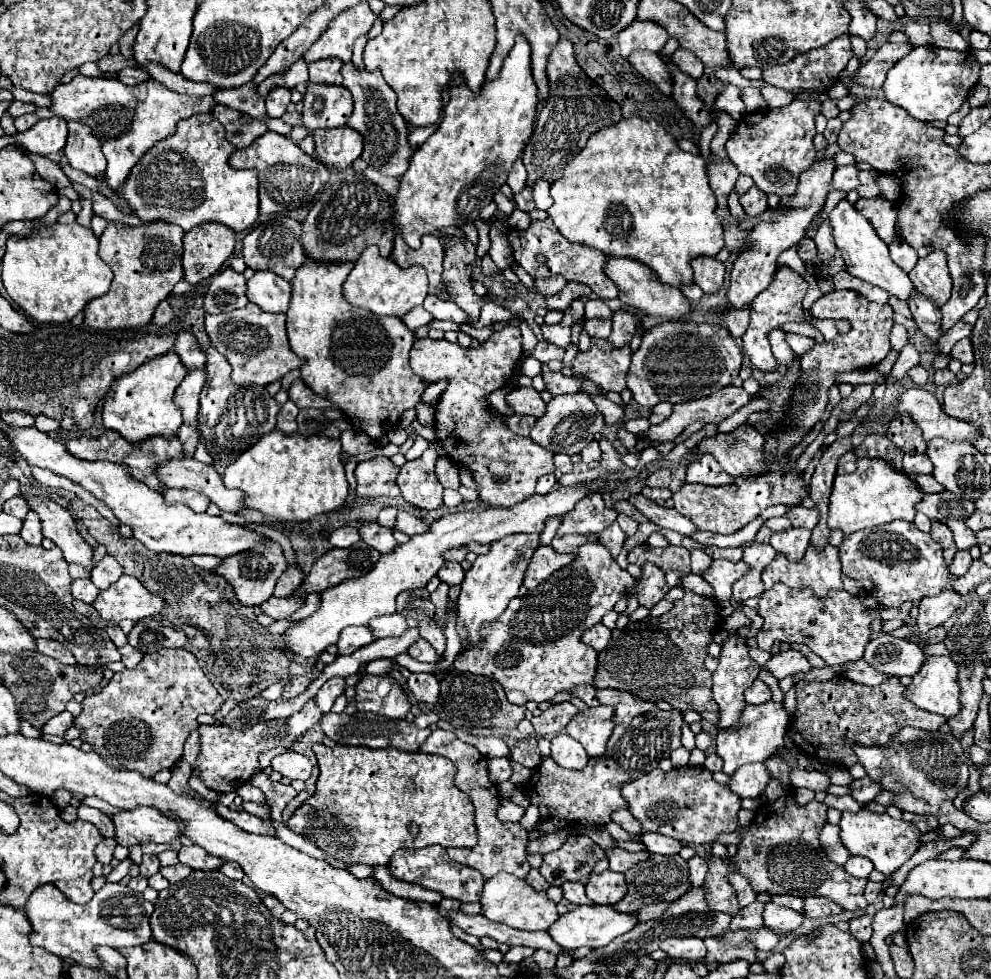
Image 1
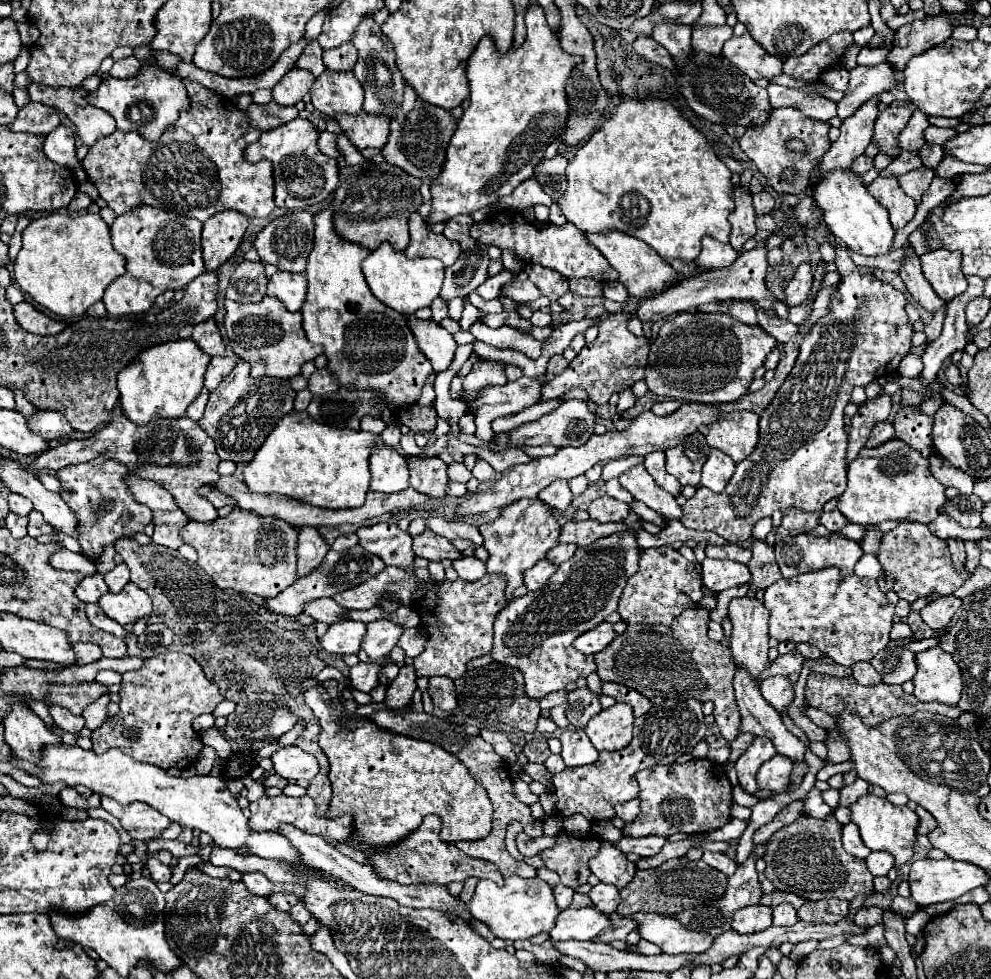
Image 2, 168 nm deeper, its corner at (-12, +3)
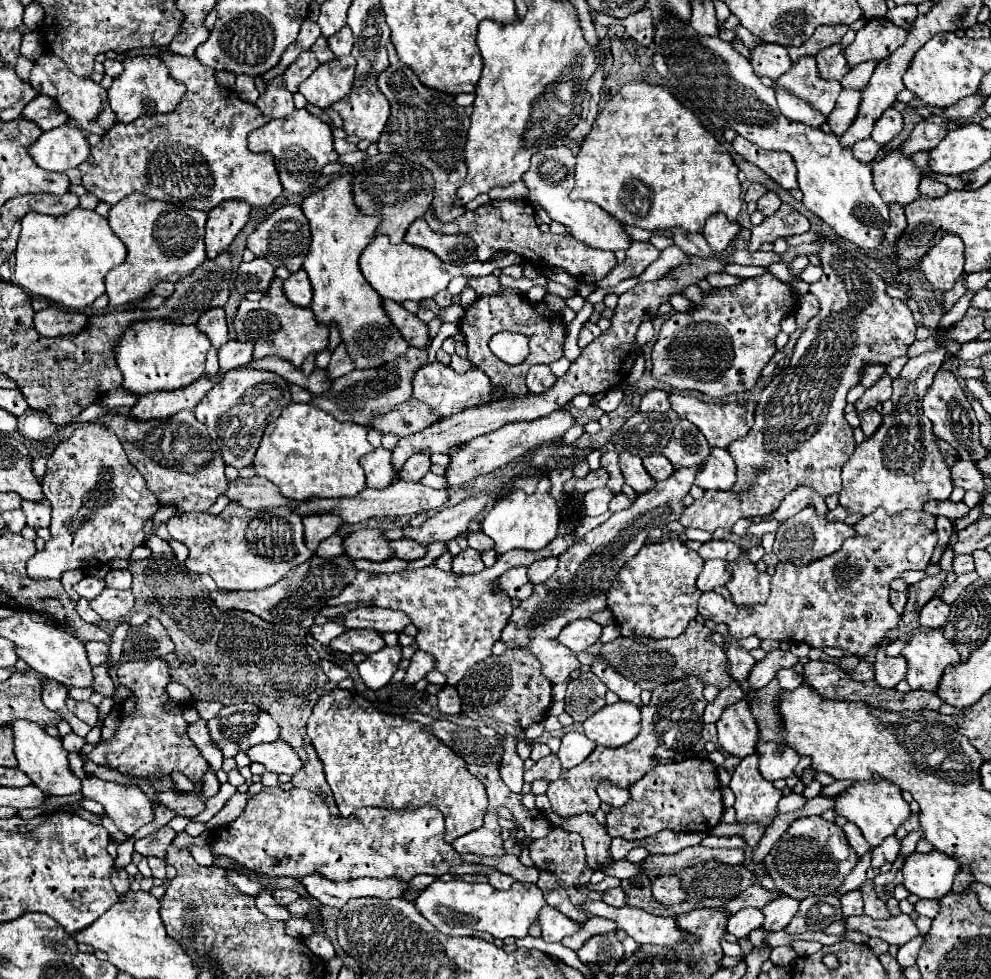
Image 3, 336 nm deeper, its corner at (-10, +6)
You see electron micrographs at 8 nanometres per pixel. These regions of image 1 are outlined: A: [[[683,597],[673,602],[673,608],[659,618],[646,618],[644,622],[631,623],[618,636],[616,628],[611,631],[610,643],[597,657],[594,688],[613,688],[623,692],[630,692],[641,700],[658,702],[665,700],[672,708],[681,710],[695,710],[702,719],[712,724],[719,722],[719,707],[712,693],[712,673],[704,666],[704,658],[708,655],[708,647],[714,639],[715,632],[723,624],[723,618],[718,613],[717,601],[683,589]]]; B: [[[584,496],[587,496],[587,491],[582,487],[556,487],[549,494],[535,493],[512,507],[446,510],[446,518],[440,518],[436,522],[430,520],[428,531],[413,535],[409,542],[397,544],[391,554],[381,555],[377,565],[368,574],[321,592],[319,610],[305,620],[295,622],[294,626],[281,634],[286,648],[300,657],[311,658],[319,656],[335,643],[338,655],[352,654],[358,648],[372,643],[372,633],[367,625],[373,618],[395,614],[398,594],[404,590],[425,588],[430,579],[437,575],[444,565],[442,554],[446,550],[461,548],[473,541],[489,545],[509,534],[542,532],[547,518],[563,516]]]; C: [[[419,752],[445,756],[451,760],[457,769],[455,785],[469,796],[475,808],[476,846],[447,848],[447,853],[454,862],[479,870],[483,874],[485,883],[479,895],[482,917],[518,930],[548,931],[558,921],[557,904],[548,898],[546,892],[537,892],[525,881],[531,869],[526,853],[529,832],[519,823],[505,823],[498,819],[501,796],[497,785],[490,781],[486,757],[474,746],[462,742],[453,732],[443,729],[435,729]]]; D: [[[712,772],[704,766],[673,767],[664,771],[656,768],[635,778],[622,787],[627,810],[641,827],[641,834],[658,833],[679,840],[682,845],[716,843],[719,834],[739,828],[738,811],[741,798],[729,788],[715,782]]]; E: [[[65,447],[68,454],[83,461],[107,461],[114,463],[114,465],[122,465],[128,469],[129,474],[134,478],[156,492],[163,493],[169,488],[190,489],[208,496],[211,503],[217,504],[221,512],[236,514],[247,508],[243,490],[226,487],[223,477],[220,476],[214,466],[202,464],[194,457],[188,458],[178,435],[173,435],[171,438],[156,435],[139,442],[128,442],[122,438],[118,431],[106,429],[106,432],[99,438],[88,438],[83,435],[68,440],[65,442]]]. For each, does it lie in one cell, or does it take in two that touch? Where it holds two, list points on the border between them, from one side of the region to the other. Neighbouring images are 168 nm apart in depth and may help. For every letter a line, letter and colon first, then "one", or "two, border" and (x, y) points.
A: one
B: two, border (366, 625), (347, 626), (338, 635), (335, 642)
C: two, border (485, 879), (499, 871), (505, 871), (524, 879)
D: one
E: two, border (186, 458), (166, 461), (156, 471), (160, 480), (167, 488)

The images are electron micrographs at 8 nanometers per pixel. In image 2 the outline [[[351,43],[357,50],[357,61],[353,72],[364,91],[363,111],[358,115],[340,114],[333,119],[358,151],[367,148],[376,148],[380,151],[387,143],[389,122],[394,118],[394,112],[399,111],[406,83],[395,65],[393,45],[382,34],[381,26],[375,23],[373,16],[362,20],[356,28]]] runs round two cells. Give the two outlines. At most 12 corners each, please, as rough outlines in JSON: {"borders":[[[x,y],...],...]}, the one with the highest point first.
{"borders":[[[373,16],[351,43],[363,111],[391,121],[406,85]],[[362,111],[333,119],[358,151],[387,143],[390,120]]]}

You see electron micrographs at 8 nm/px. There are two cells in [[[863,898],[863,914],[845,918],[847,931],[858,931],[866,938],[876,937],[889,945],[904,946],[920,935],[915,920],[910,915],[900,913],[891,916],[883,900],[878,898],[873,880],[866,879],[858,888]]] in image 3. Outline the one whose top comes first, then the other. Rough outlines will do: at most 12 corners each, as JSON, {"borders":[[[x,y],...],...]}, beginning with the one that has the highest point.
{"borders":[[[866,879],[862,893],[863,914],[875,919],[891,918],[876,894],[873,880]],[[905,913],[887,919],[845,918],[847,931],[904,946],[920,935]]]}

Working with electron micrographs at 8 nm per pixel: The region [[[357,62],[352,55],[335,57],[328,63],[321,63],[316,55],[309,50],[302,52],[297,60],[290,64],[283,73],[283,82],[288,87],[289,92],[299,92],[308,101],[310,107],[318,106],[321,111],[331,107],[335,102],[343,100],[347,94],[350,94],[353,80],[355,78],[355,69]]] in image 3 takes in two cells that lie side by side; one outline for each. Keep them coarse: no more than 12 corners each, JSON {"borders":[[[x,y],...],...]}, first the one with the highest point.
{"borders":[[[310,49],[283,73],[289,92],[296,93],[320,63]],[[352,55],[320,63],[297,92],[325,111],[350,94]]]}

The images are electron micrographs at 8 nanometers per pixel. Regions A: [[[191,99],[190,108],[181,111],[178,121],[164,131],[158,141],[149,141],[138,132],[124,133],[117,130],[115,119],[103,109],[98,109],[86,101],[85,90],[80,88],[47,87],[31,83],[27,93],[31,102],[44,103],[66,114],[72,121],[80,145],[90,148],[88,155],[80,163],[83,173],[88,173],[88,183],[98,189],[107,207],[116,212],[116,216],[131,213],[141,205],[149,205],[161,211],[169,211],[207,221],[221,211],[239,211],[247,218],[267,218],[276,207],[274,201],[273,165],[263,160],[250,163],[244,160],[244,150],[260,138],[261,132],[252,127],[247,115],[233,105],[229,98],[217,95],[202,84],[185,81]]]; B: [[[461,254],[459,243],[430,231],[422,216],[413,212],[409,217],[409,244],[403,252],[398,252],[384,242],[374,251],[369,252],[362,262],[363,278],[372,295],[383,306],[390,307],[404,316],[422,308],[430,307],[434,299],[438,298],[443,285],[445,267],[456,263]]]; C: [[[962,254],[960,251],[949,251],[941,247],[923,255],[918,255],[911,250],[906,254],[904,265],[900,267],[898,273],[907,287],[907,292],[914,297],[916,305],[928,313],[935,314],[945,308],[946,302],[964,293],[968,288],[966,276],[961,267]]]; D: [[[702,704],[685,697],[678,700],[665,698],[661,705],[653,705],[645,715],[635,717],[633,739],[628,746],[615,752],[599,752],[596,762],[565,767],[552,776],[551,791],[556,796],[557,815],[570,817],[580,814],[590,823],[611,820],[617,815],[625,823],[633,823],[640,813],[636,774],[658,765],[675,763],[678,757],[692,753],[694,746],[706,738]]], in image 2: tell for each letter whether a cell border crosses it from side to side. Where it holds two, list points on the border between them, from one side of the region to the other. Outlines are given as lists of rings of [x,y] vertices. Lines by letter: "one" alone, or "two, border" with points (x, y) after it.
A: two, border (117, 130), (100, 138), (89, 147)
B: two, border (402, 252), (409, 258), (437, 258), (444, 268)
C: two, border (919, 256), (923, 276), (931, 288), (945, 302)
D: two, border (638, 798), (631, 798), (616, 804), (613, 807), (616, 814)

